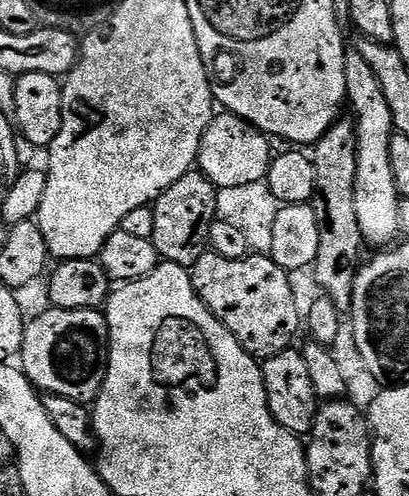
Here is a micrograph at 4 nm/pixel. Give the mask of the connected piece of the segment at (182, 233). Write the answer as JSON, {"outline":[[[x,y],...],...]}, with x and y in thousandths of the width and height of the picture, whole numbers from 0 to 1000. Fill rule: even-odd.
{"outline":[[[491,345],[455,349],[411,385],[401,385],[374,407],[381,433],[381,466],[374,474],[377,496],[396,526],[418,526],[433,534],[469,538],[509,506],[518,450],[533,438],[531,373],[504,359]]]}

